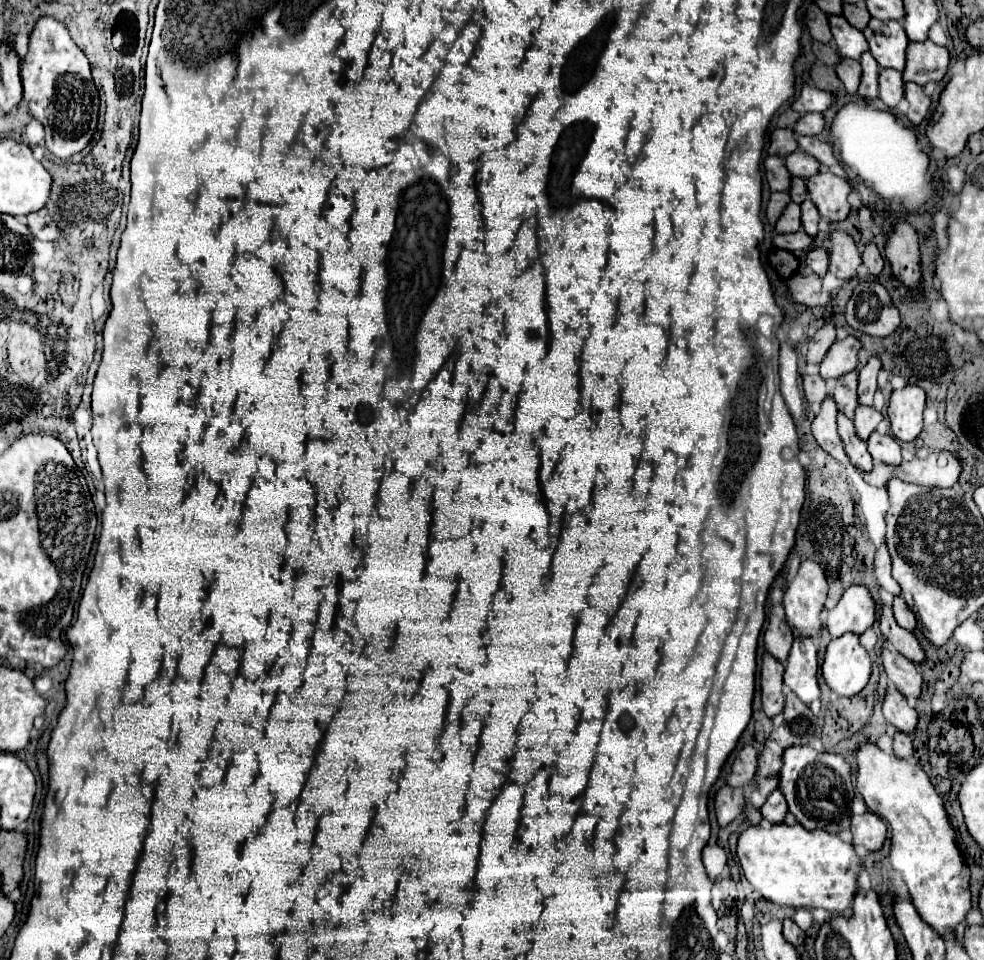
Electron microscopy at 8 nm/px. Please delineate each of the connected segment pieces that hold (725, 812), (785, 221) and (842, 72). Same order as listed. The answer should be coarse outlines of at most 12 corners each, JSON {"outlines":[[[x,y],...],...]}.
{"outlines":[[[723,786],[715,796],[719,826],[745,812],[741,788]],[[789,204],[777,220],[779,234],[801,230],[801,208]],[[849,58],[835,68],[849,94],[857,94],[861,64]]]}

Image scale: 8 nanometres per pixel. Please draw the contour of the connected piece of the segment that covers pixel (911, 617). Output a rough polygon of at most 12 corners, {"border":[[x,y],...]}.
{"border":[[905,600],[893,602],[895,620],[909,632],[915,632],[917,620]]}

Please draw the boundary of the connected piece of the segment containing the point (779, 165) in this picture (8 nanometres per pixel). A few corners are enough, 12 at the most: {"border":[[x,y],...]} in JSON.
{"border":[[783,158],[765,160],[765,178],[773,192],[789,192],[789,176]]}

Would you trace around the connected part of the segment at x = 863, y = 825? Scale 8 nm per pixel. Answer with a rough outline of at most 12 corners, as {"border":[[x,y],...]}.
{"border":[[873,812],[851,818],[855,846],[883,848],[887,824]]}

